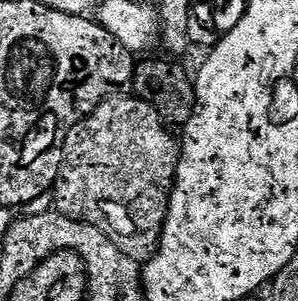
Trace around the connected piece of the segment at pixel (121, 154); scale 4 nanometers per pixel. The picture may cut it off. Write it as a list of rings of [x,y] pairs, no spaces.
[[[112,97],[95,108],[86,119],[71,128],[63,142],[63,160],[59,166],[59,180],[53,188],[54,210],[65,217],[101,229],[129,257],[140,265],[159,250],[159,237],[167,220],[167,210],[171,204],[171,191],[175,187],[175,174],[179,168],[181,143],[170,135],[158,113],[138,97],[123,99]]]

